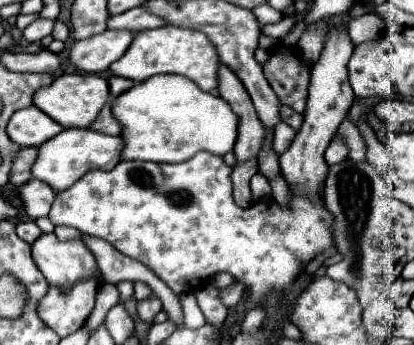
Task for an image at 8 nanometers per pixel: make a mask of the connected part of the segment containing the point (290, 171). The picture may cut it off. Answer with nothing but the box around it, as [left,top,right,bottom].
[280,27,356,193]

